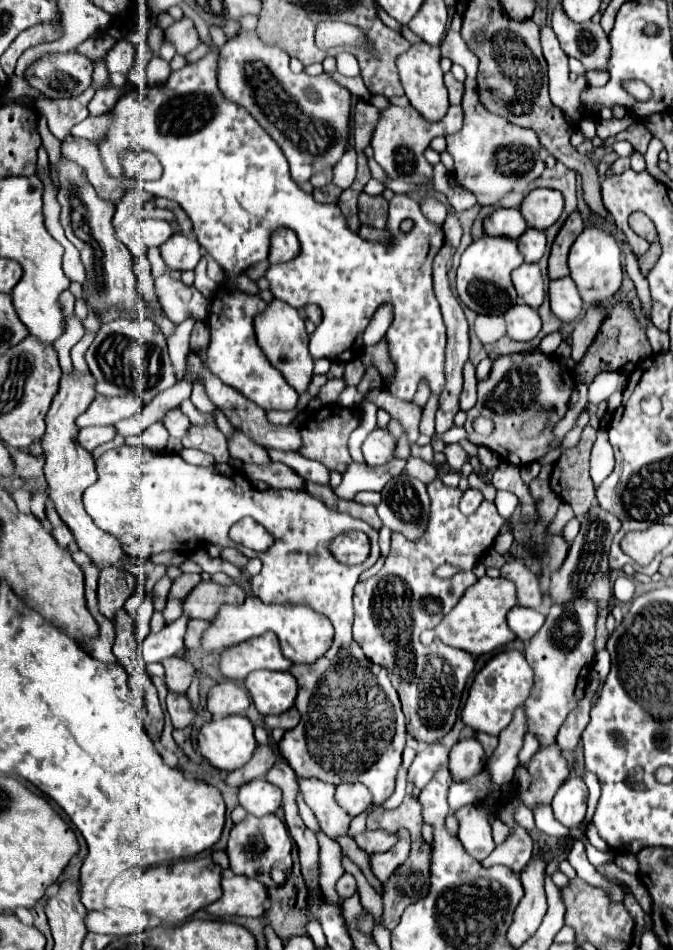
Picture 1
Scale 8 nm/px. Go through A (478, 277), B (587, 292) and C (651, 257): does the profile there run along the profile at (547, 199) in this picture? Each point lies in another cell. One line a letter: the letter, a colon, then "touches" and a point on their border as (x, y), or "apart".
A: apart
B: apart
C: apart

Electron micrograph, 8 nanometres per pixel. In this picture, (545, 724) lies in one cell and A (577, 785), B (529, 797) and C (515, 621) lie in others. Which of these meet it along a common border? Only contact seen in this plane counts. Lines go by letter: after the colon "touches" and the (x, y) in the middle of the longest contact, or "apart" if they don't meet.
A: apart
B: touches (548, 744)
C: touches (539, 629)

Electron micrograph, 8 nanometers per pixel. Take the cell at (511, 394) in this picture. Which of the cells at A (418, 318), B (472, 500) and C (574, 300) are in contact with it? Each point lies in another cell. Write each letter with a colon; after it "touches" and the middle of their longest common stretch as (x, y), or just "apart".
A: apart
B: apart
C: apart

